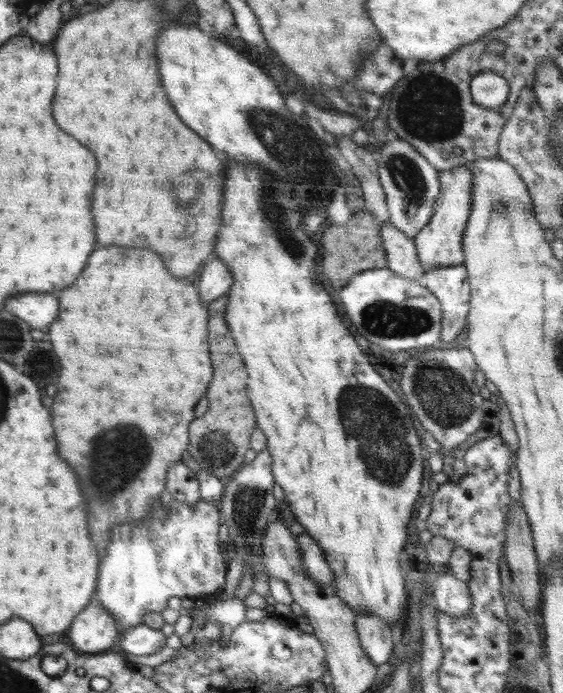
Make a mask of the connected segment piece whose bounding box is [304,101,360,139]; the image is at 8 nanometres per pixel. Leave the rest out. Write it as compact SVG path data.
M305 101L305 117L312 117L318 120L318 124L329 132L336 139L340 137L351 137L352 134L360 128L358 117L351 116L348 113L324 112L312 104Z

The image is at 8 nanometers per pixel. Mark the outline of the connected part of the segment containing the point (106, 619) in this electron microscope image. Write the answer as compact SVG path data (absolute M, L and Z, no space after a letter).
M96 602L74 618L68 632L72 648L85 654L106 652L117 636L119 627L116 619L112 619L112 613Z

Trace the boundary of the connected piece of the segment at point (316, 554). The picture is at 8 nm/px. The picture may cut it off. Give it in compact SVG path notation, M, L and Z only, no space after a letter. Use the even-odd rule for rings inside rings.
M302 533L297 536L297 543L305 573L317 583L331 585L334 579L332 569L314 538Z

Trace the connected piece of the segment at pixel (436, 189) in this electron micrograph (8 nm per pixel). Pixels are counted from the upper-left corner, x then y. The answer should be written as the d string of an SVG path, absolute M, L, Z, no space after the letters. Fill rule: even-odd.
M391 136L377 151L377 164L379 166L379 181L386 196L389 222L398 230L404 232L408 238L415 238L419 230L428 224L432 216L436 198L440 195L439 170L430 166L426 158L422 158L408 142Z

